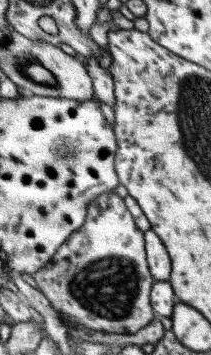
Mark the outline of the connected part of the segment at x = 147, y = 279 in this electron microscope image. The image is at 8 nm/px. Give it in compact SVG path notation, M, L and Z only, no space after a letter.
M113 191L102 193L89 203L83 224L66 238L50 261L35 271L32 278L67 326L126 336L136 333L155 316L149 304L149 291L154 282L145 260L143 231L135 226L123 199Z

